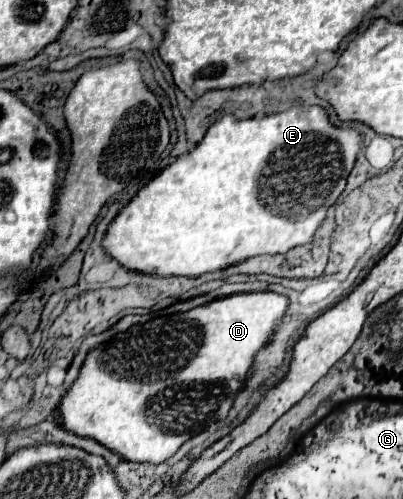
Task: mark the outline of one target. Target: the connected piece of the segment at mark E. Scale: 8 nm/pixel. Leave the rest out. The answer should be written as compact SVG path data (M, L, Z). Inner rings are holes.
M298 105L282 113L248 119L224 115L190 155L178 157L138 191L110 223L102 247L120 265L160 277L200 277L256 255L286 253L314 239L328 209L344 191L362 147L364 135L360 131L332 125L326 109L318 105Z

